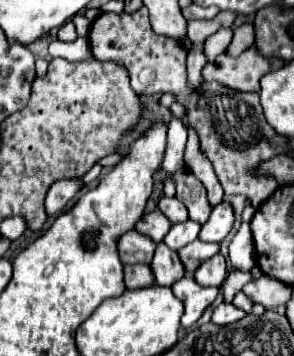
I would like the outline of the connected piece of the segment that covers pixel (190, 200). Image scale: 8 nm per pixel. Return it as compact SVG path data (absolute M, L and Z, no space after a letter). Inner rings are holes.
M164 168L156 170L154 182L164 182L166 178L174 180L176 196L178 196L178 200L182 198L184 206L188 208L190 220L204 224L210 218L212 206L206 198L206 188L202 186L202 182L198 182L198 178L194 178L194 174L190 174L190 170L186 170L186 168L180 168L176 172L166 172Z

